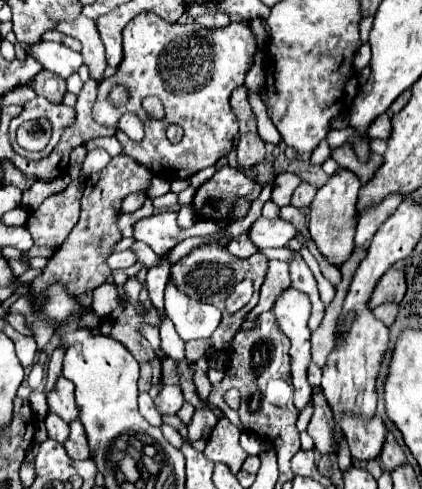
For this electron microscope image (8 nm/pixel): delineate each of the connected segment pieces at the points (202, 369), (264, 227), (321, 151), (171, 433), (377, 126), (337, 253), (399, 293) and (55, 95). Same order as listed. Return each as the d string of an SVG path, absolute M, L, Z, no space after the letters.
M200 358L200 360L196 362L196 372L194 372L194 384L196 384L196 388L198 388L200 400L206 400L208 394L210 394L210 388L212 388L210 382L208 382L208 378L206 378L206 370L208 370L206 358Z
M258 218L252 228L248 230L248 238L258 246L258 248L282 248L286 246L294 236L296 236L296 228L280 218L274 220L266 220L266 218Z
M324 140L324 142L320 142L320 146L312 152L310 162L312 162L312 164L322 164L328 156L330 156L330 146L328 146L328 142Z
M163 424L160 429L163 436L168 440L168 442L170 442L170 444L172 444L172 446L176 446L176 448L180 448L180 446L182 446L182 442L184 442L184 440L177 429L167 424Z
M380 114L380 118L376 118L372 122L372 126L368 126L368 134L370 138L388 138L390 136L390 118L386 114Z
M340 168L330 180L318 190L314 202L310 204L310 236L316 242L318 250L328 258L332 266L340 266L348 260L354 250L354 232L356 232L356 198L360 190L360 180L348 168Z
M390 268L380 282L376 284L376 290L372 292L372 298L368 302L368 306L376 308L384 302L400 302L404 298L406 292L406 280L404 280L404 270L402 268Z
M42 70L34 76L34 90L38 96L44 96L48 98L52 104L62 104L62 98L66 94L66 80L48 72L48 70Z

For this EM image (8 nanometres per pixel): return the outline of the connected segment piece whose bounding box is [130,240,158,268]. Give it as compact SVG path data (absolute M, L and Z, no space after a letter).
M134 242L132 244L132 248L130 248L130 252L134 252L136 254L136 258L138 258L138 262L140 264L144 264L144 266L154 266L156 262L158 262L158 256L152 252L152 248L150 246L146 246L144 242Z

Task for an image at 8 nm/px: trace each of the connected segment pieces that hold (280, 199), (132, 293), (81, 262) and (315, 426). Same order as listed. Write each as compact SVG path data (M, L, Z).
M290 172L278 174L274 190L272 190L272 202L276 202L278 206L288 206L296 186L300 186L300 184L302 184L302 180L296 174L290 174Z
M130 276L130 280L126 282L126 298L128 302L132 302L141 314L144 314L142 307L138 306L138 297L140 294L140 282L136 280L136 276Z
M114 156L110 160L110 164L102 172L92 174L86 180L86 188L84 188L84 194L82 194L80 220L72 228L72 234L68 234L64 244L48 260L42 276L34 278L32 284L36 286L36 292L40 292L44 286L48 286L48 284L52 284L56 280L64 282L68 286L68 290L72 294L76 294L76 296L104 284L106 278L112 272L106 266L106 258L110 254L110 248L122 238L118 228L116 228L116 218L120 214L120 204L128 194L146 190L150 178L152 178L150 172L144 166L140 166L138 162L134 162L132 158L128 158L128 156Z
M314 388L314 394L312 394L312 406L314 406L314 414L312 414L312 420L306 428L306 432L312 436L314 440L314 448L322 454L334 454L334 442L332 442L332 426L334 426L334 420L332 420L332 410L322 394L322 390Z

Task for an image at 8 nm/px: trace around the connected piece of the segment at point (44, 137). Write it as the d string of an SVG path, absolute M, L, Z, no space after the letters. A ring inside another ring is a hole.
M38 118L32 122L20 124L16 132L16 142L24 150L44 150L52 136L52 124L46 118Z

